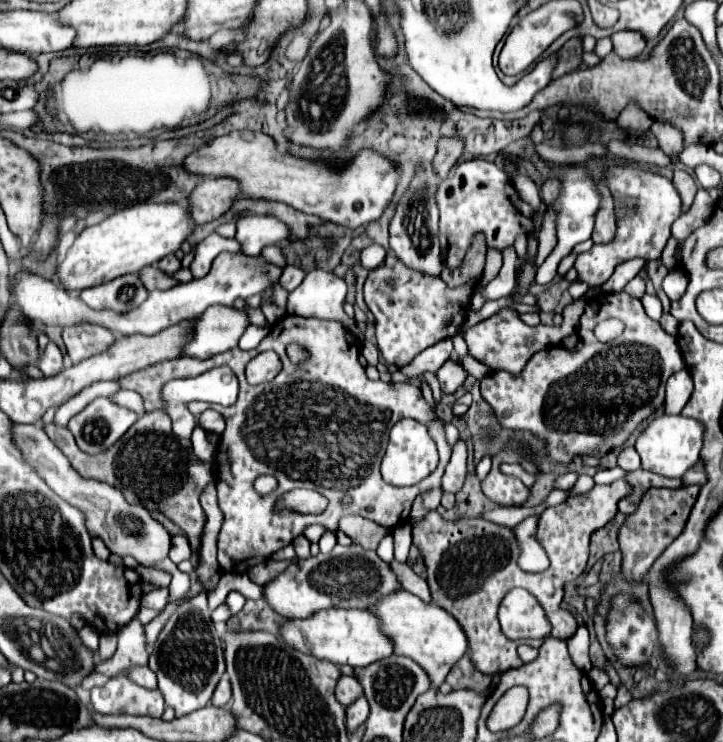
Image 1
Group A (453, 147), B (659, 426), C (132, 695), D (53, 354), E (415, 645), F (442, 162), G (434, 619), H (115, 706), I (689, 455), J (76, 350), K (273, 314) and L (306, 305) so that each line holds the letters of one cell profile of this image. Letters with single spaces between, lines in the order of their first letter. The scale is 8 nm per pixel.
A F
B I
C H
D
E G
J
K
L

